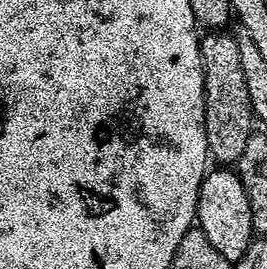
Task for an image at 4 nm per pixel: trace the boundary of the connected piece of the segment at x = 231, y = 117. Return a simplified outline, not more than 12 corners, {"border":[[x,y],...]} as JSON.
{"border":[[237,36],[200,37],[205,145],[236,165],[251,134]]}

